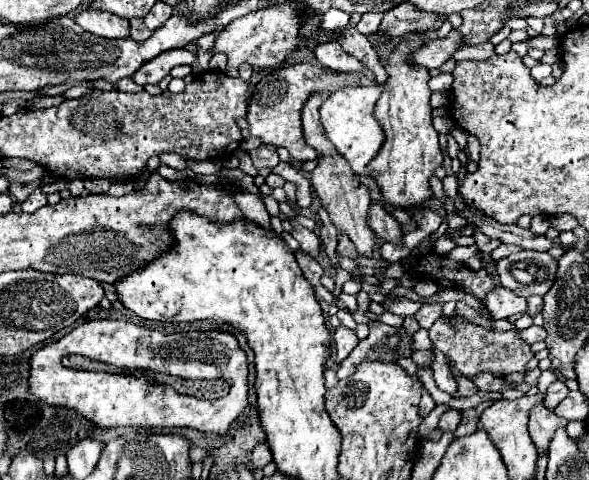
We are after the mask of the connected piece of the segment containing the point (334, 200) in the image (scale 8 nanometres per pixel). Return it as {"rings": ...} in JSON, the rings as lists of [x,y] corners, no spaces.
{"rings":[[[315,94],[313,98],[309,98],[309,102],[305,104],[305,110],[303,110],[303,136],[305,136],[305,142],[309,146],[313,146],[317,152],[323,154],[317,160],[317,168],[311,172],[311,184],[313,184],[315,192],[317,192],[317,196],[321,198],[323,208],[329,212],[333,224],[337,226],[337,230],[349,234],[349,238],[357,246],[359,254],[365,256],[365,258],[381,258],[379,248],[375,248],[375,234],[367,224],[367,208],[369,208],[369,200],[371,200],[369,198],[369,188],[359,182],[359,178],[349,168],[349,162],[345,162],[345,158],[335,150],[335,146],[329,142],[329,138],[325,136],[325,130],[321,126],[319,106],[327,98],[329,98],[329,94]]]}

